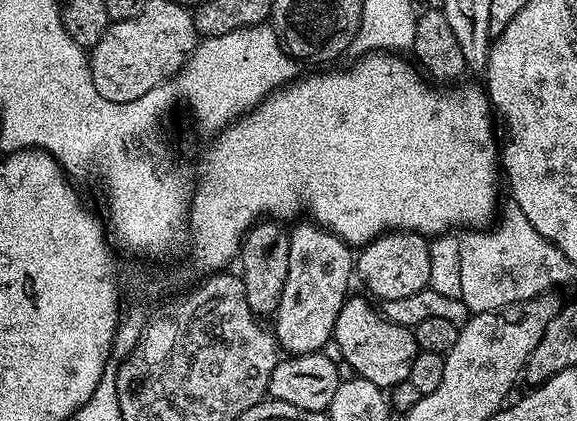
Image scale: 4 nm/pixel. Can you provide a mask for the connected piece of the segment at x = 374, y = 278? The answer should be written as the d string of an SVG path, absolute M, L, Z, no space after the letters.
M394 230L378 236L364 245L355 256L355 272L378 298L405 298L429 287L431 254L430 241L418 232Z

